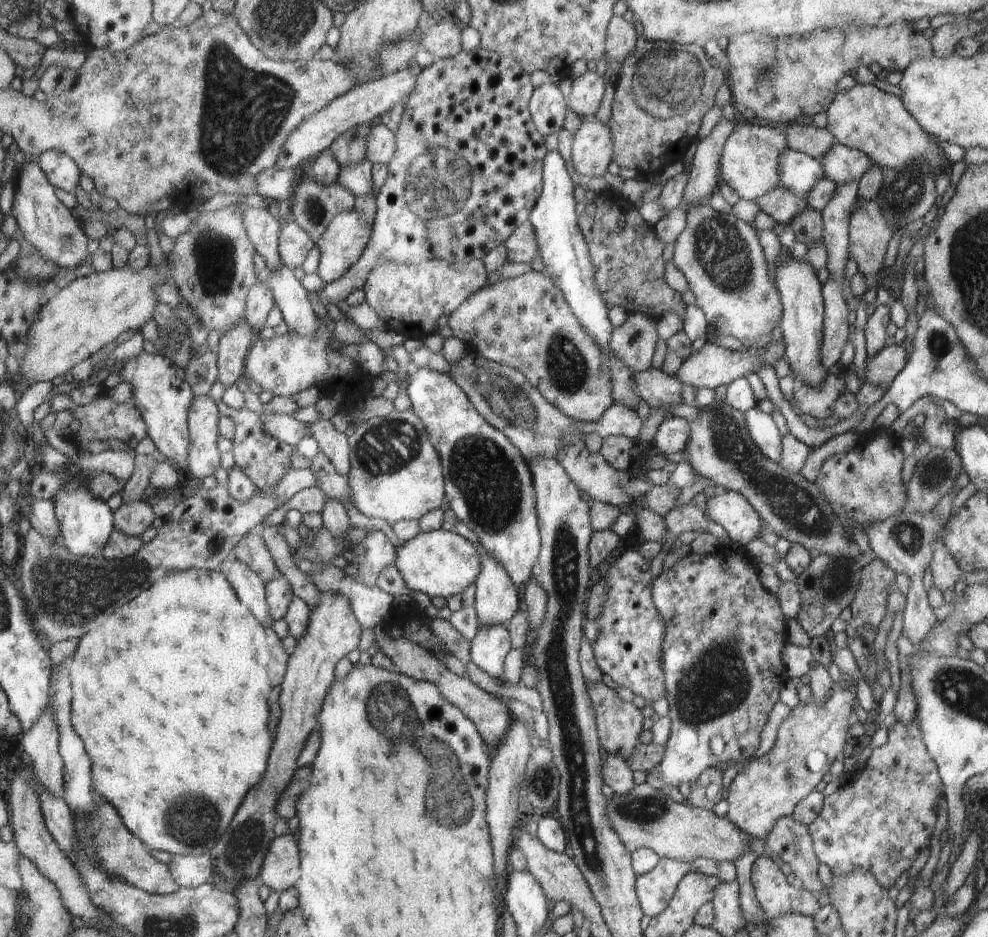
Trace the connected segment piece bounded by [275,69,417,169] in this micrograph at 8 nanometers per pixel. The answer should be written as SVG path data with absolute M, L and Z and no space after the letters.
M408 69L393 75L384 75L376 79L370 79L362 84L357 84L354 89L336 97L334 101L327 104L322 110L316 111L308 117L290 137L283 146L275 166L278 169L294 169L300 163L308 161L308 158L316 158L332 144L344 131L353 129L364 123L374 123L381 118L382 114L390 110L397 102L403 103L407 96L413 91L416 76L412 76Z

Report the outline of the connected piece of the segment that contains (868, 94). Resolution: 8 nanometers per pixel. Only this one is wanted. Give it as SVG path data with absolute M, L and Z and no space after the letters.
M856 83L852 89L840 92L831 108L827 110L827 114L826 128L834 140L848 148L863 152L874 165L883 170L898 168L918 157L924 157L936 174L951 170L952 163L946 158L942 148L930 142L904 102L892 93L878 90L876 85Z

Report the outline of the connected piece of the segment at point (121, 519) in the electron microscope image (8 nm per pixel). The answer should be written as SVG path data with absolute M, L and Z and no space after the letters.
M148 500L123 502L120 508L115 511L116 529L122 529L129 535L140 537L159 517L156 511Z

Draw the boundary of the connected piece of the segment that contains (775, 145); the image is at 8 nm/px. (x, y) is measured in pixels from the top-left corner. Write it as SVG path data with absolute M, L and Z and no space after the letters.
M737 122L720 155L719 176L721 182L733 188L739 198L755 201L779 184L779 154L787 148L784 130L762 130L750 122Z

